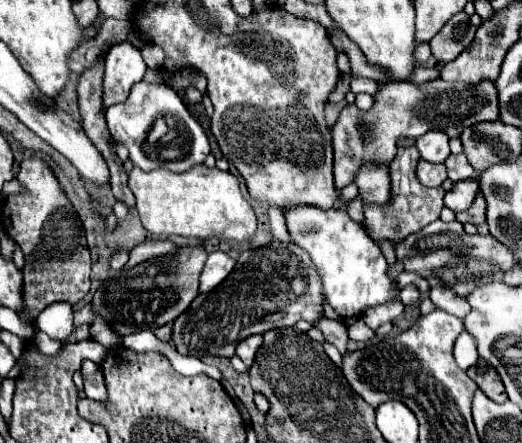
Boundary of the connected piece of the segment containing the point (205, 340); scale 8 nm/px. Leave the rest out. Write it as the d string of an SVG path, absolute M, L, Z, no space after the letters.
M273 239L261 249L247 249L239 255L235 269L211 293L197 295L187 313L173 323L173 345L181 355L231 357L239 339L267 329L293 327L299 319L315 323L323 317L325 293L321 275L307 251L295 243Z

